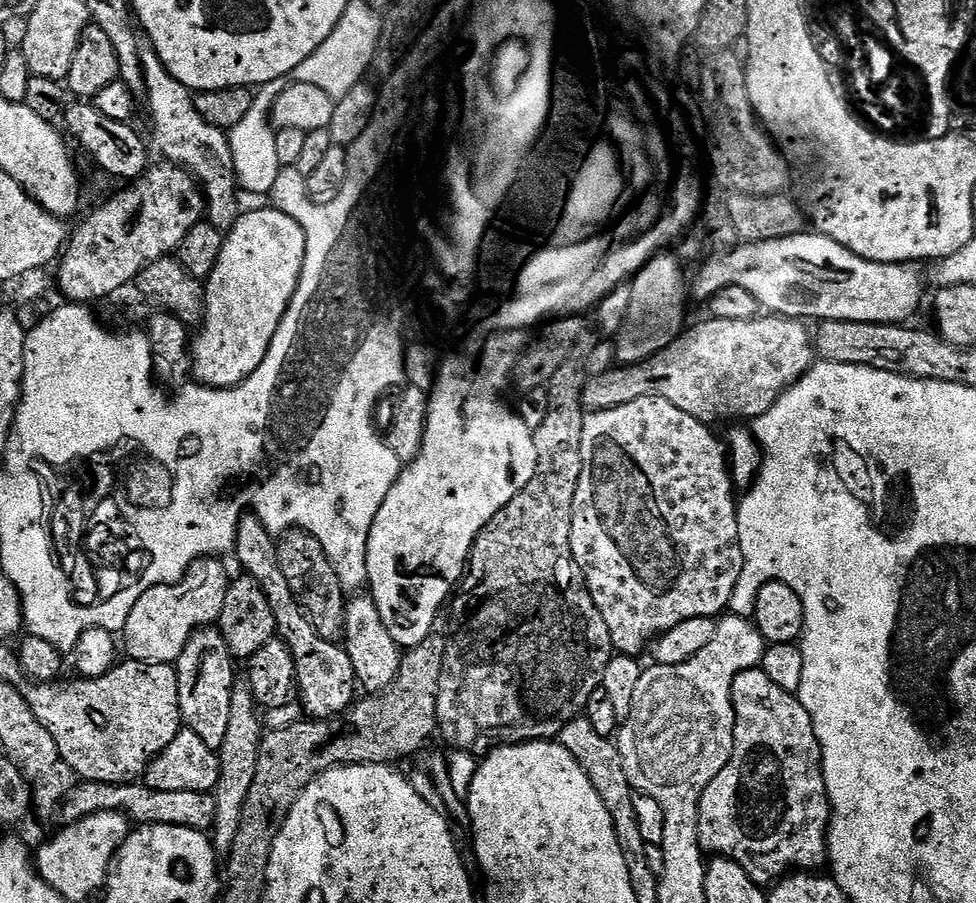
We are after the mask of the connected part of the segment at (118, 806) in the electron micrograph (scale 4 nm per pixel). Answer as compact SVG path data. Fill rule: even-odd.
M106 782L77 783L72 795L64 801L62 813L65 821L75 822L99 812L123 812L129 821L137 825L147 826L149 824L161 824L162 826L182 826L193 828L202 833L207 833L212 825L216 823L216 797L206 792L195 792L194 790L154 790L148 788L143 782L130 784L107 784Z

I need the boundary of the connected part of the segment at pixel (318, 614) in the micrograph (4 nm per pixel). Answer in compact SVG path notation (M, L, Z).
M293 530L279 537L276 549L278 566L282 566L282 574L290 585L290 594L294 594L298 606L304 611L314 630L318 630L324 640L343 641L346 593L322 542L318 542L318 538L314 538L309 532Z

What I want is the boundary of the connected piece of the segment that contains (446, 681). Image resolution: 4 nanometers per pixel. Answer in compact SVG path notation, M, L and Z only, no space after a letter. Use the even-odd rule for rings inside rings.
M576 354L569 355L562 366L554 373L554 378L547 384L548 397L550 398L550 410L542 426L533 435L534 450L536 451L536 469L534 478L526 482L526 486L512 499L494 518L488 523L480 534L474 546L472 555L468 558L466 575L462 580L462 587L455 593L451 601L452 616L450 615L450 639L448 641L448 653L444 663L444 673L440 683L440 701L438 702L438 725L439 735L445 736L456 748L464 752L480 752L487 754L493 748L507 746L509 744L530 744L533 740L555 741L561 730L571 722L579 720L585 715L588 707L588 699L595 692L601 691L604 683L606 668L610 666L614 649L610 630L598 610L594 606L594 598L588 589L588 583L584 580L582 570L574 558L574 550L570 546L570 534L572 533L572 515L574 514L574 494L578 494L578 482L582 478L582 430L586 409L582 403L584 386L586 383L586 364Z

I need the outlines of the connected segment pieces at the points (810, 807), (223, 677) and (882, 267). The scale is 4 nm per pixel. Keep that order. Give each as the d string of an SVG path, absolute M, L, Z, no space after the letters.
M763 667L751 668L734 678L732 705L736 715L734 754L718 778L706 786L700 799L700 847L713 857L735 860L752 874L769 872L780 878L789 870L823 869L820 867L830 860L828 828L832 822L832 802L826 788L818 734L806 706L802 706L799 695L770 682Z
M216 626L197 630L174 665L178 674L178 702L183 727L194 730L206 746L217 750L222 742L226 742L226 730L229 729L231 699L238 683L235 666L232 651Z
M803 232L790 238L771 239L770 242L744 242L731 250L719 252L722 253L710 257L693 280L690 280L691 295L693 292L700 302L706 302L728 286L739 286L753 294L765 311L788 319L904 324L911 321L908 319L917 312L924 294L922 278L916 271L910 270L911 267L863 259L841 243L817 232Z

